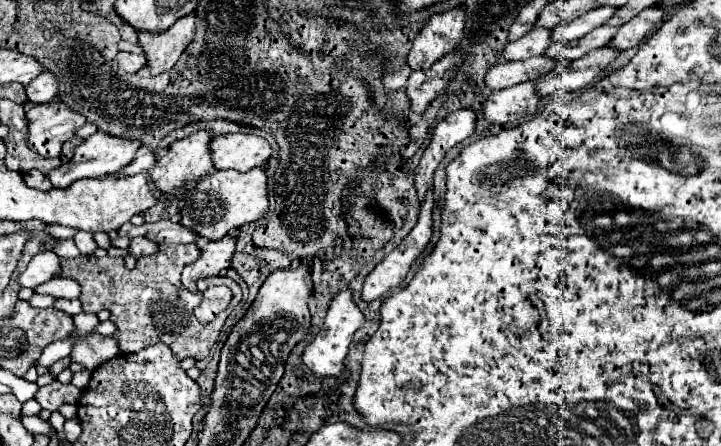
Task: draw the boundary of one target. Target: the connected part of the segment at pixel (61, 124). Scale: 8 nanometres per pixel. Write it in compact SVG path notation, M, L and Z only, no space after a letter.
M60 101L34 105L26 111L26 119L28 147L42 157L58 157L64 141L74 137L74 131L86 123L82 115L70 111Z

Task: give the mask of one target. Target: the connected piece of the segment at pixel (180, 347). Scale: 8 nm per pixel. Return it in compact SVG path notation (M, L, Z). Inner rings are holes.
M190 243L190 245L160 245L160 251L156 251L156 255L148 255L148 257L140 257L136 261L134 269L126 269L124 267L124 259L116 257L94 257L94 255L80 255L76 259L60 259L60 275L58 277L70 277L76 279L76 283L80 283L82 293L80 293L80 301L82 301L82 309L86 313L98 313L100 309L108 309L110 311L110 321L116 325L116 331L112 337L118 339L118 347L122 353L136 353L140 349L144 349L146 345L152 343L166 343L172 353L176 355L176 359L206 359L210 347L216 343L218 333L226 321L226 317L230 315L230 311L240 303L242 299L242 289L236 281L232 279L212 279L212 285L228 285L232 291L232 301L228 305L228 309L224 309L212 323L200 323L196 321L196 317L190 311L190 291L182 287L180 283L180 273L184 269L184 265L192 263L194 259L198 259L200 249ZM160 301L170 301L174 305L180 307L158 307Z

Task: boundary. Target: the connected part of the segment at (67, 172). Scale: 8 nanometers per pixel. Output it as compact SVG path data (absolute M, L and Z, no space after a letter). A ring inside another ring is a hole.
M102 131L100 133L94 133L94 135L90 135L88 139L84 139L74 149L74 157L68 163L64 163L64 165L60 165L60 167L56 167L56 169L52 169L48 173L50 183L54 187L68 187L76 179L102 177L102 175L114 173L114 171L126 167L132 161L132 157L138 151L138 147L140 147L140 143L136 143L136 141L128 141L128 139L120 139L120 137L110 137L110 135L102 133Z

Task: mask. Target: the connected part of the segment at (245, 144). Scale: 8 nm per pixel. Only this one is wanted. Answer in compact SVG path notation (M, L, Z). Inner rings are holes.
M236 133L218 135L212 139L212 161L216 169L234 169L246 173L254 167L264 167L272 153L264 137Z

